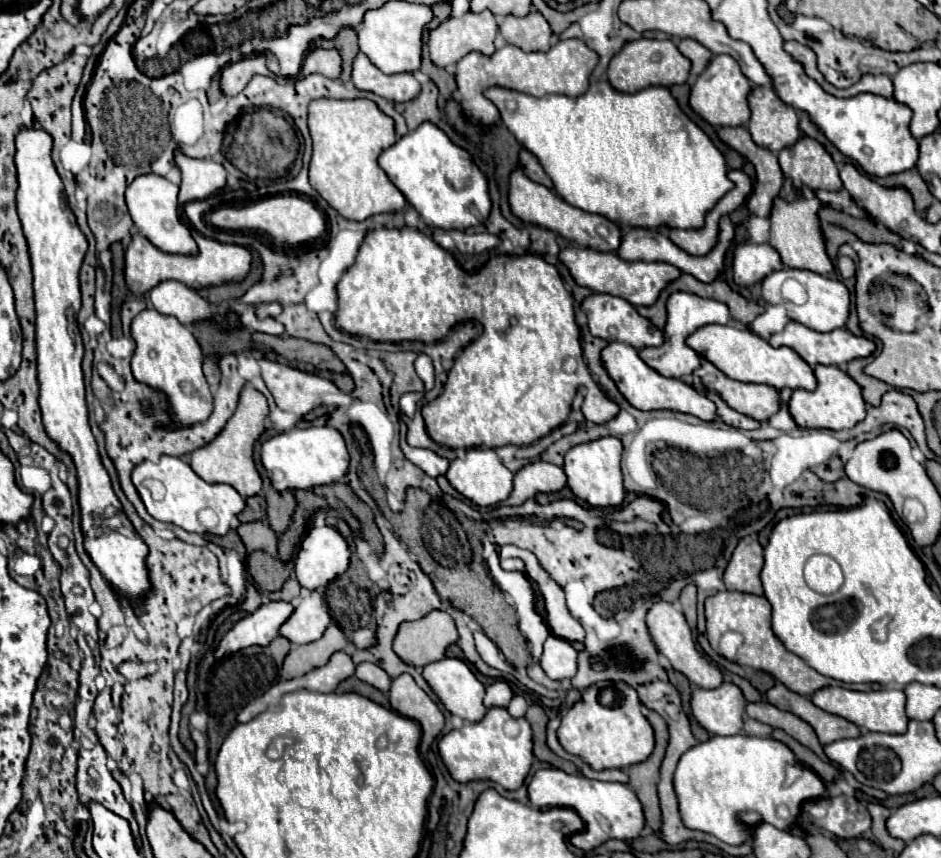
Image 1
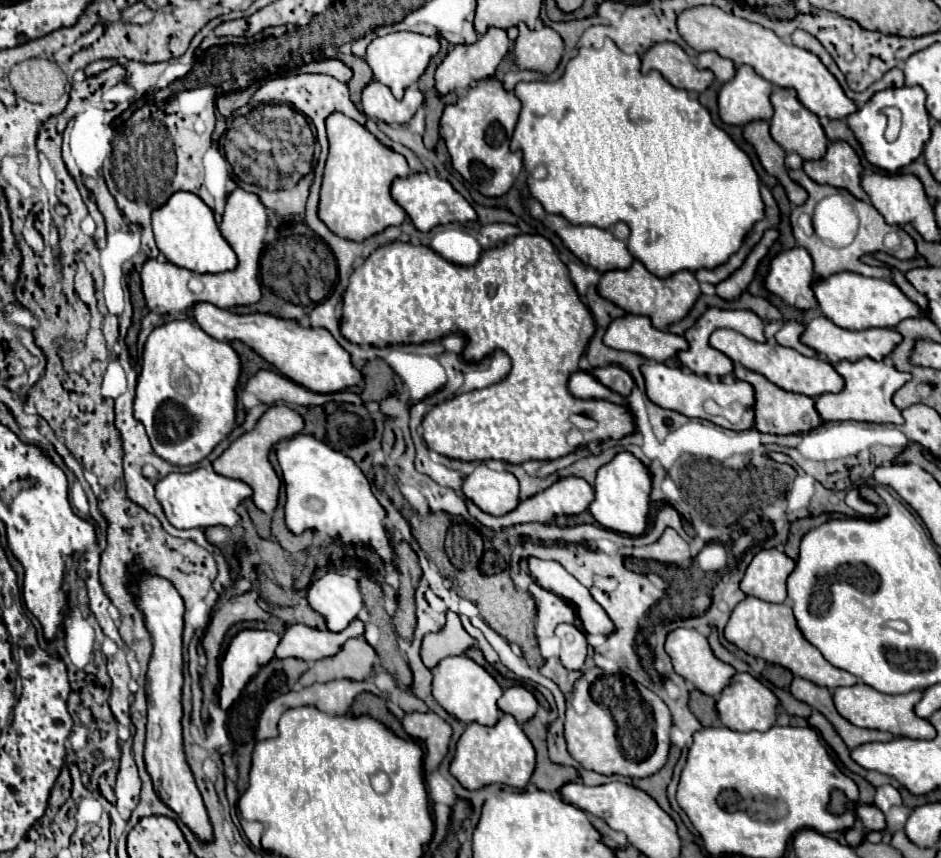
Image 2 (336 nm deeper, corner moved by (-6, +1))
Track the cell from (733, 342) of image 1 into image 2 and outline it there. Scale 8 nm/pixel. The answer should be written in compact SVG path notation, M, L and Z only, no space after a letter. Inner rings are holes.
M727 328L715 330L711 334L709 342L713 348L717 348L725 356L729 356L733 362L739 362L753 372L761 372L767 380L771 380L773 384L781 386L787 392L797 392L797 394L815 398L815 396L821 396L827 392L841 392L845 386L843 378L837 374L833 364L819 360L819 358L807 358L793 348L785 348L779 344L759 344L759 342L749 340L747 336L735 332L735 330L727 330Z

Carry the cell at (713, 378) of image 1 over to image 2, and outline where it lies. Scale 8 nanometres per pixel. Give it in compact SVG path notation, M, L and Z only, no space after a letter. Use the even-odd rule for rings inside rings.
M735 364L735 376L739 380L749 382L755 388L755 428L759 432L767 432L767 434L799 434L799 432L809 432L813 428L817 428L821 424L821 416L815 410L815 400L803 394L793 394L787 392L779 386L775 386L773 382L769 382L765 376L747 370L741 364Z

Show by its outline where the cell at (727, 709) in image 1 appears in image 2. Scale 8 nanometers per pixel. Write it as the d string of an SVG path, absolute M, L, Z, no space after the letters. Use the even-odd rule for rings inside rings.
M735 674L731 678L729 686L723 688L723 692L717 700L717 712L719 712L723 726L737 730L737 732L751 732L751 730L765 732L765 730L769 730L775 724L779 710L781 710L779 698L751 674Z

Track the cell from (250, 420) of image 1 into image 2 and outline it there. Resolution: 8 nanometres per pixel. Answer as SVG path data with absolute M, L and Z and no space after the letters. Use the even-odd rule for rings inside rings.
M271 406L261 420L257 422L255 430L239 436L215 462L213 468L217 474L227 476L227 478L235 478L241 480L245 484L249 484L253 488L253 498L255 498L255 506L259 510L263 510L265 514L273 514L273 510L277 508L277 498L279 498L279 488L281 488L281 480L277 476L277 472L273 470L271 462L269 462L269 452L271 448L283 440L283 438L293 438L303 430L303 418L301 414L297 414L295 410L291 410L289 406Z

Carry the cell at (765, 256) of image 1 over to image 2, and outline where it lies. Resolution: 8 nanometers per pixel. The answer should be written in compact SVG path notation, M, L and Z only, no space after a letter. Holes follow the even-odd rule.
M801 246L785 250L771 260L769 274L765 278L765 288L775 296L783 298L789 306L795 306L799 296L809 300L811 308L817 308L817 300L813 294L813 260L809 252Z

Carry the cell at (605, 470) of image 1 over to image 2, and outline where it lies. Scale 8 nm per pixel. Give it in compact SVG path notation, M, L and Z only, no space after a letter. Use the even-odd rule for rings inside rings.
M629 452L617 454L609 464L601 466L595 480L595 500L589 506L593 518L615 532L641 536L647 530L649 518L649 494L651 494L651 472L649 468Z

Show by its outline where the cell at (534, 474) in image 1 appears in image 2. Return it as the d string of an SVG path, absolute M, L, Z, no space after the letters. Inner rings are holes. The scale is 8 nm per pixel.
M561 478L559 482L555 482L551 488L543 490L541 494L535 494L523 502L519 502L519 506L515 510L511 510L509 514L505 516L493 516L493 514L487 514L483 512L481 508L477 508L473 502L467 502L467 508L469 508L469 514L473 518L477 518L483 526L495 530L495 532L501 532L503 528L511 528L515 524L527 524L527 522L539 522L539 524L553 524L557 516L573 516L573 514L581 514L589 508L589 504L593 502L593 488L583 480L583 478Z

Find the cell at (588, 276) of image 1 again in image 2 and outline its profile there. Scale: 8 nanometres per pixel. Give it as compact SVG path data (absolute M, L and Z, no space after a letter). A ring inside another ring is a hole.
M635 260L629 270L605 272L599 280L599 294L603 298L607 298L609 302L617 304L619 308L623 308L627 314L647 316L647 318L651 318L655 328L667 330L669 324L683 320L687 316L689 308L693 308L701 290L699 290L699 282L697 282L695 274L689 270L681 270L677 274L661 280L659 276L649 272L639 260Z

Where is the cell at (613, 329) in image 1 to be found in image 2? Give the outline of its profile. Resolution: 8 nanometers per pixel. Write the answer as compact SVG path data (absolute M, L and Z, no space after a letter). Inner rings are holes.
M631 314L613 320L605 332L603 342L609 348L633 352L655 362L665 362L689 346L683 336L653 328L647 316Z

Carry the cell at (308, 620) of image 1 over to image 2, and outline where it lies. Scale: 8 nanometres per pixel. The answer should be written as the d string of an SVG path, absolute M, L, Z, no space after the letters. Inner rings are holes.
M353 620L343 632L321 632L317 628L309 628L303 624L289 626L285 636L279 642L275 658L301 658L305 662L315 662L321 658L335 656L341 646L355 636L363 634L363 622Z

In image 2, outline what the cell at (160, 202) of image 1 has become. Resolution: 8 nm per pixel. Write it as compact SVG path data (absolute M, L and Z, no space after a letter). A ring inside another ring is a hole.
M175 192L161 208L153 212L153 232L163 256L185 270L197 274L219 274L237 268L237 256L221 236L211 208L191 192Z

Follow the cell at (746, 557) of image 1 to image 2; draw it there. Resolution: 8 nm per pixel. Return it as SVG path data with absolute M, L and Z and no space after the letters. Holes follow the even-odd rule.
M779 548L761 550L749 564L741 590L747 596L755 596L765 602L785 602L787 576L793 572L795 562Z

